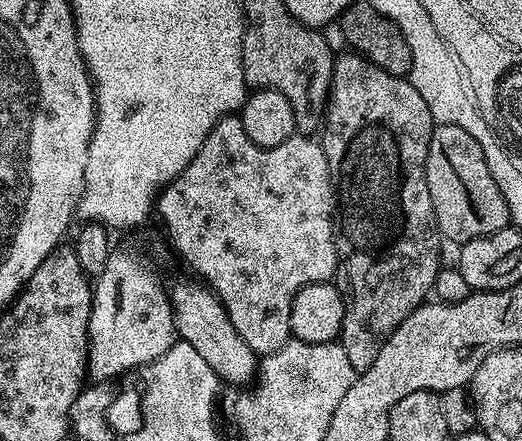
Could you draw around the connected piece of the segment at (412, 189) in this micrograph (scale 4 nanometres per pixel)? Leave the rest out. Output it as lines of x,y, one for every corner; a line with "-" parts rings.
356,52
344,53
338,53
333,59
333,75
329,85
329,96
319,141
327,156
329,175
333,181
333,193
335,195
335,237
337,239
337,253
340,255
335,285
345,301
339,341
343,352
347,352
347,360
351,360
351,368
354,372
360,372
371,368
375,356
379,356
379,348
383,348
383,344
393,335
395,328
399,328
399,324
403,324
406,316
430,297
435,284
435,276
442,265
441,245
443,245
443,239
437,228
435,212
431,204
431,192
427,188
427,172
425,171
427,148
431,144
435,125
431,112
427,112
427,103
424,102
423,96
419,96
419,92
415,92
415,88
409,83
408,77
391,76
387,72
383,72
383,68
371,64

